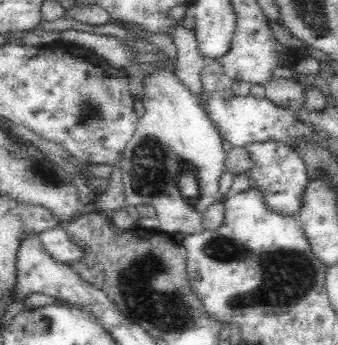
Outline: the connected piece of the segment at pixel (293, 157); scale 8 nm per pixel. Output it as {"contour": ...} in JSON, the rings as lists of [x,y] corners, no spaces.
{"contour":[[[277,140],[250,143],[245,147],[253,160],[253,167],[248,172],[252,186],[263,192],[264,200],[270,208],[280,214],[296,217],[296,212],[300,210],[302,192],[304,192],[304,186],[308,180],[307,168],[302,154],[289,144]]]}

